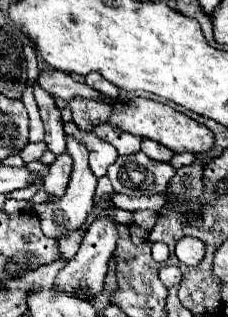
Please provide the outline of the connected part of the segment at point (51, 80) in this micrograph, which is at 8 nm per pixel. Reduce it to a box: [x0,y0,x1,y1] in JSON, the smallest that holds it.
[36,69,110,101]

